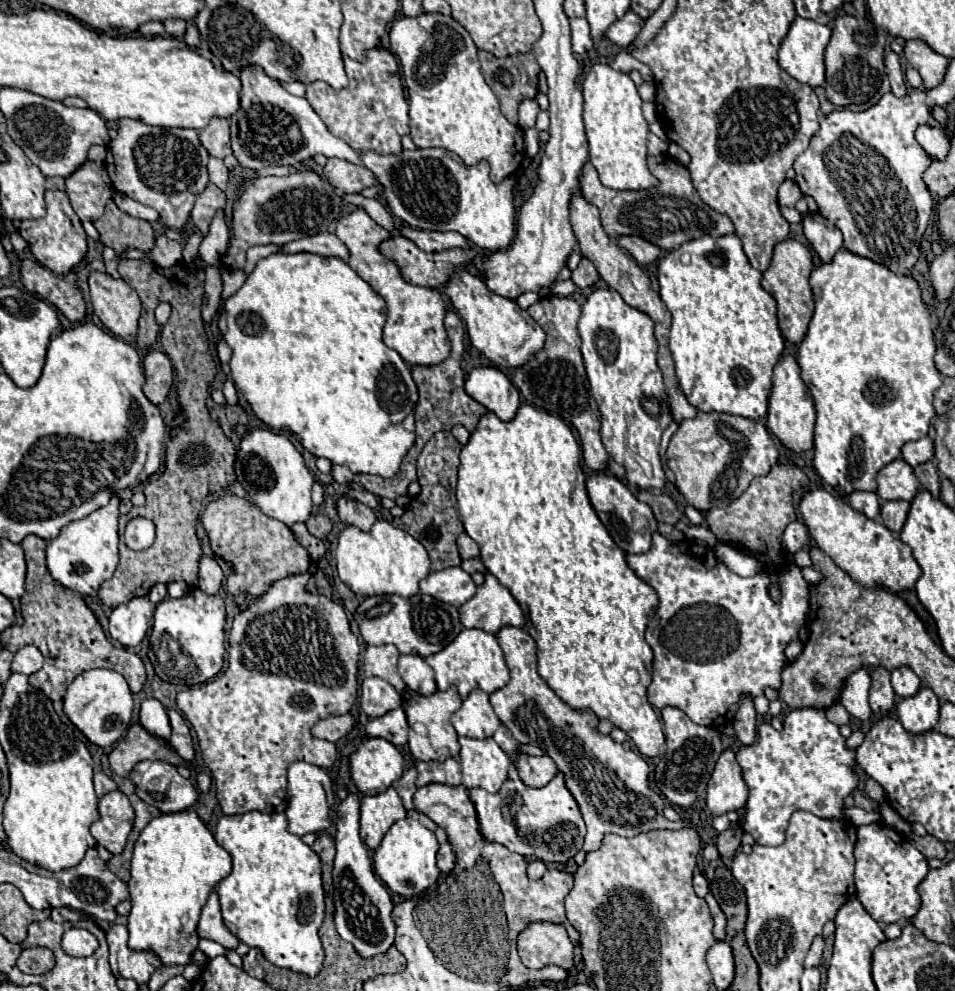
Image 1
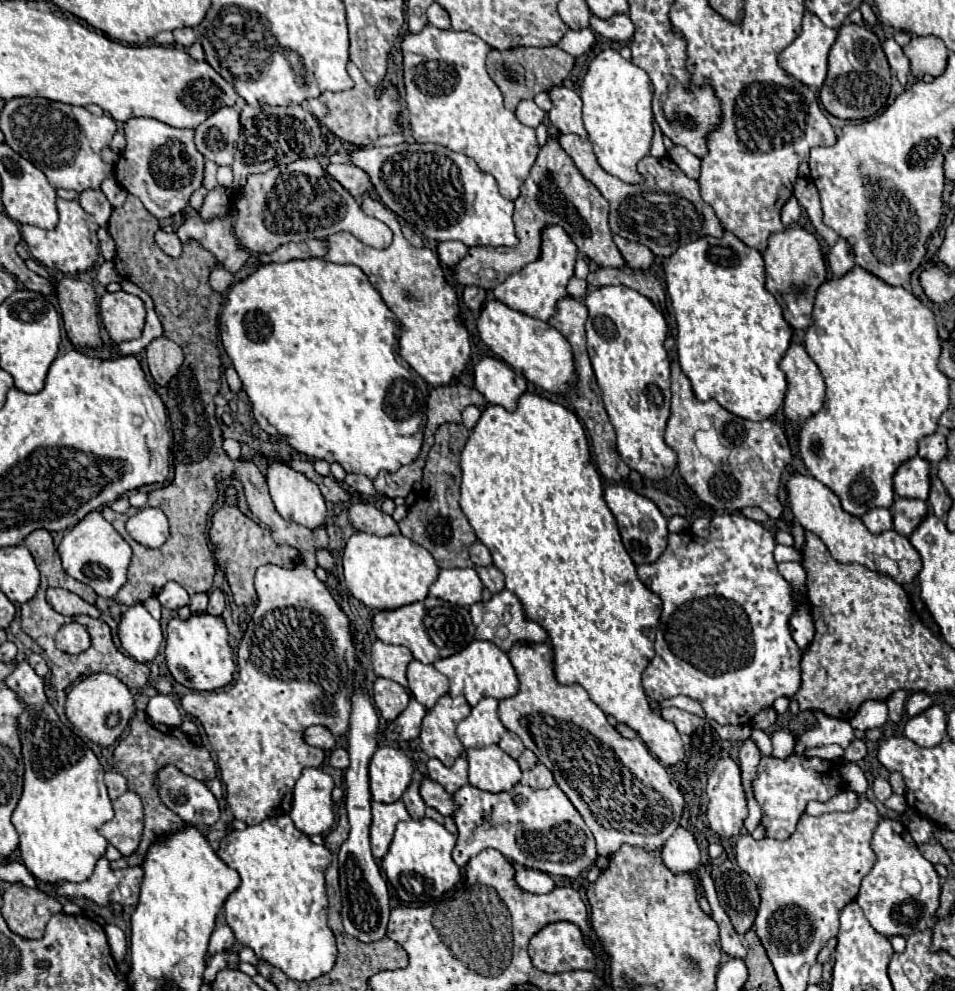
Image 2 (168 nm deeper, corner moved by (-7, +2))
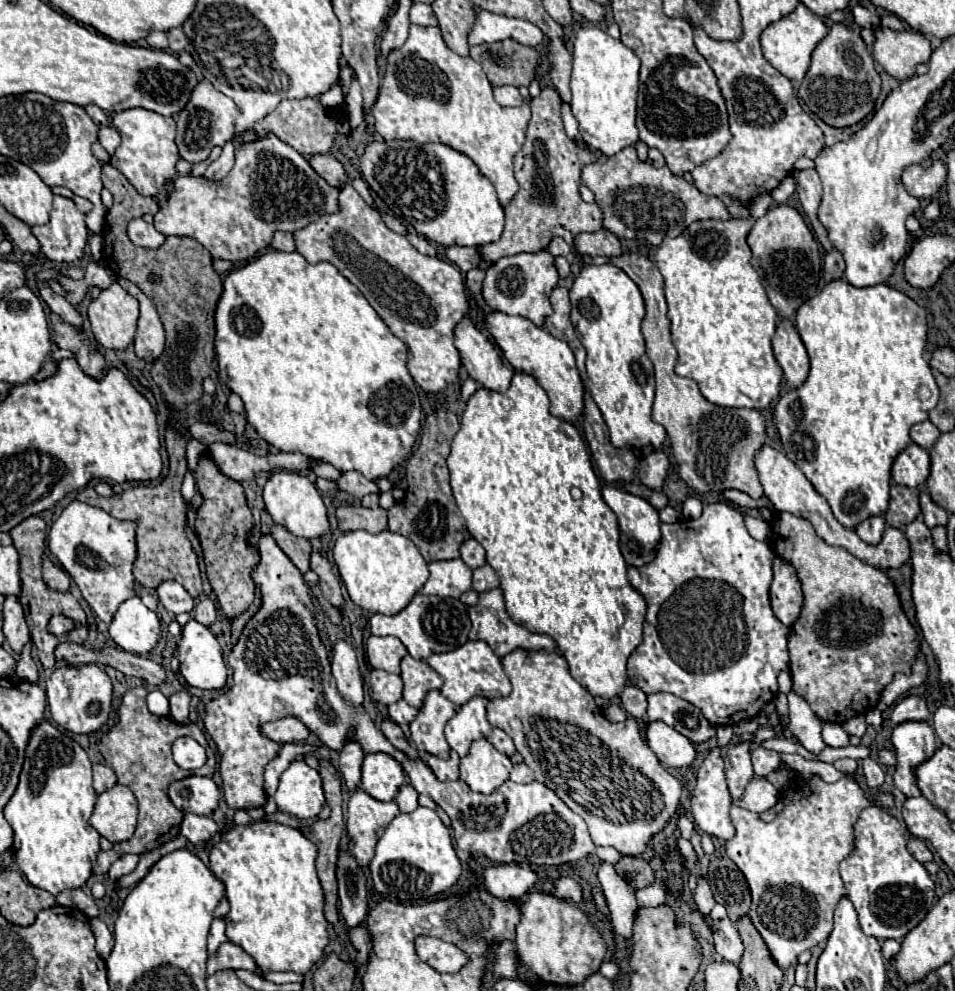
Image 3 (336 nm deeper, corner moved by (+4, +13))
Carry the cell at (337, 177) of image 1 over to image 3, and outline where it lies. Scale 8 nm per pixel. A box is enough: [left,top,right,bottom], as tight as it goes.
[310,153,348,187]

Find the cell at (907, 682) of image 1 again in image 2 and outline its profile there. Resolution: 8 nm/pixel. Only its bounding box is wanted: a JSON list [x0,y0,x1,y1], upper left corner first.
[907,692,933,716]

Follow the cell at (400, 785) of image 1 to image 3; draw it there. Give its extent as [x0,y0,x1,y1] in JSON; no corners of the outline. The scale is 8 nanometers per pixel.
[394,783,418,813]

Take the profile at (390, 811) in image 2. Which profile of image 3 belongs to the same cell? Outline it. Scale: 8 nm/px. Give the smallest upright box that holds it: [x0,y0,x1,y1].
[348,789,398,867]

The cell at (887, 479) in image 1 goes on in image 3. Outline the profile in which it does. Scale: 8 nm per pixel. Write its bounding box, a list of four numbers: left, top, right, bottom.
[892,443,930,489]

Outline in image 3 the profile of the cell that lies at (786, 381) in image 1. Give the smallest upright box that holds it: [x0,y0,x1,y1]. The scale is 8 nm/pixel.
[772,319,810,389]

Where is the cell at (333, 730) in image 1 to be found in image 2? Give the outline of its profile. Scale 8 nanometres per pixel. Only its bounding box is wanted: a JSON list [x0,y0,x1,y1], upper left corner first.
[303,726,337,752]

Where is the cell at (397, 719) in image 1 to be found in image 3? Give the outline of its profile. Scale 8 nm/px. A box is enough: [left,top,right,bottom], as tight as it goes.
[388,699,418,727]

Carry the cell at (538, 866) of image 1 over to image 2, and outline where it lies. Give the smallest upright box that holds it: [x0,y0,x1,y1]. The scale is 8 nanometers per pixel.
[515,866,555,894]

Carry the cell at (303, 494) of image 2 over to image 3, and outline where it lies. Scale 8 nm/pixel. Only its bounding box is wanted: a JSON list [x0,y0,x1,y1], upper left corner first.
[264,471,328,539]

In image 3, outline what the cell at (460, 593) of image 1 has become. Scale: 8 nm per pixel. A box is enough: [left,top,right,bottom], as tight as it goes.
[422,559,472,599]

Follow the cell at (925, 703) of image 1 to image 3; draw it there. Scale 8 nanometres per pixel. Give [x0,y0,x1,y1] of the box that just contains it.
[892,721,938,797]

